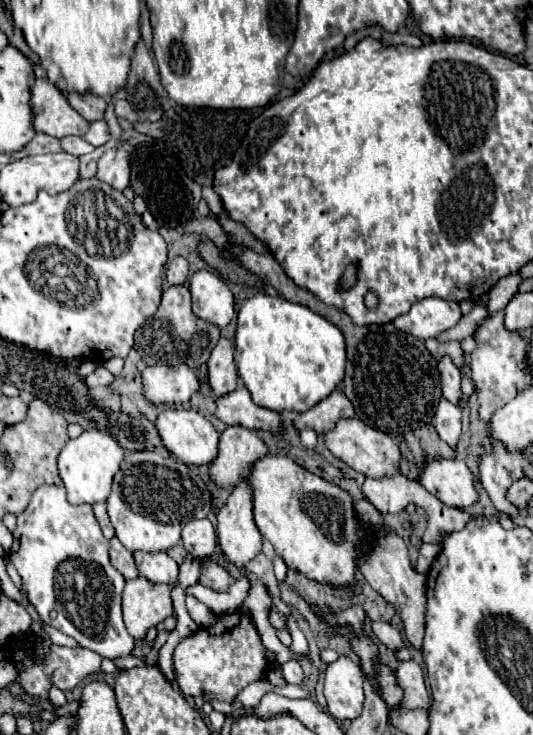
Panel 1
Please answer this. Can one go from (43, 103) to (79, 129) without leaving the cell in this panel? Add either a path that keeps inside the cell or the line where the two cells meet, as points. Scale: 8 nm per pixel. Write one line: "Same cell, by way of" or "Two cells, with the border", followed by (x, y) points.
Same cell, by way of (74, 126)

